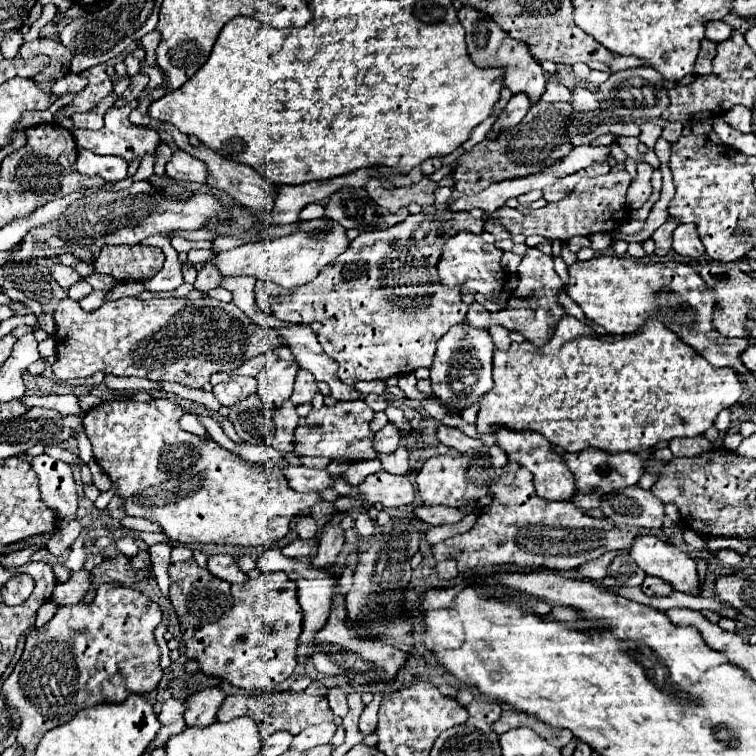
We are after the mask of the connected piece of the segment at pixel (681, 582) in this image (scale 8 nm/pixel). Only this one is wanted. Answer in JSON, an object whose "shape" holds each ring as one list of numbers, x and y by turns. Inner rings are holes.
{"shape":[[638,536,630,556,648,576,662,578,678,592,698,594,700,578,696,562,680,548,674,548,654,536]]}

